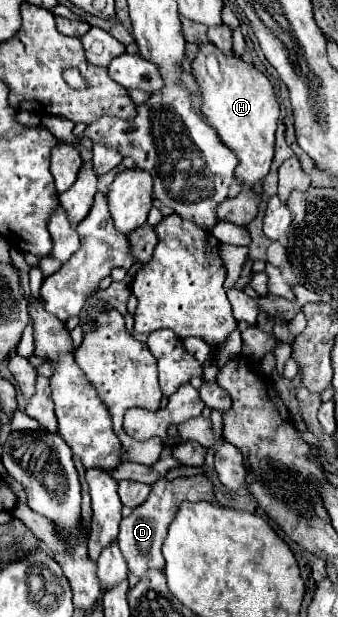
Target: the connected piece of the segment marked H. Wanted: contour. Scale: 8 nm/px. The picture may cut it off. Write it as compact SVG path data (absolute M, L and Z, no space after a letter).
M198 43L198 53L192 61L192 77L196 79L198 87L200 87L200 97L202 97L202 117L206 119L206 123L210 127L216 129L220 141L238 157L238 165L236 165L236 179L244 181L248 187L254 181L262 181L268 171L270 171L270 163L274 157L274 133L276 133L276 125L278 125L278 117L280 117L280 105L276 101L274 95L274 87L268 81L268 77L254 65L244 61L242 57L230 53L222 53L214 43Z

